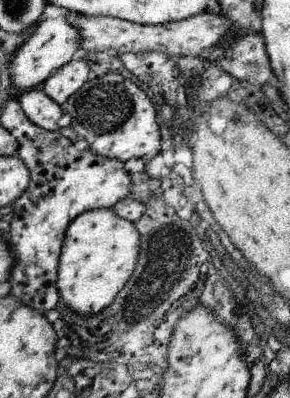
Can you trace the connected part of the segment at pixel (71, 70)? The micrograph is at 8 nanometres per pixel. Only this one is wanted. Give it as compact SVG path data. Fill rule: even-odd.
M74 58L70 64L64 64L60 70L56 70L48 82L42 82L40 88L56 104L64 104L68 98L72 98L74 92L78 92L84 82L88 82L88 72L88 64L82 58Z

